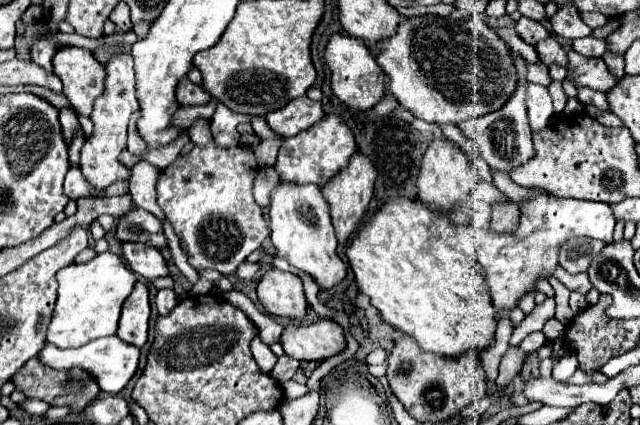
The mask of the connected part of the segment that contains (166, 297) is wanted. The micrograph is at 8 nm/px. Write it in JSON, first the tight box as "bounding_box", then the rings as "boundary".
{"bounding_box":[155,289,179,315],"boundary":[[[161,289],[161,291],[157,293],[157,297],[155,297],[155,303],[157,303],[159,313],[161,313],[161,315],[167,315],[167,313],[171,313],[171,309],[173,309],[179,301],[177,301],[177,295],[173,293],[173,289]]]}

